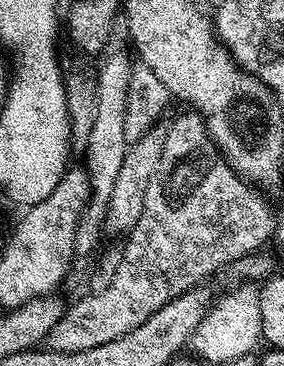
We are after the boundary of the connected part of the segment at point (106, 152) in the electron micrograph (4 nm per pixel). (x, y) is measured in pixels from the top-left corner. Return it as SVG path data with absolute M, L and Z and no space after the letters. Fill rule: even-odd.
M126 54L105 55L106 63L101 63L98 71L98 91L100 97L96 103L96 125L84 155L84 169L90 177L90 202L76 232L76 251L79 255L93 255L99 249L98 233L101 235L106 221L106 205L112 196L112 187L116 185L116 176L120 173L120 163L124 161L124 152L128 143L124 140L124 112L128 112L128 88L132 61ZM95 249L95 250L94 250ZM94 250L94 251L93 251Z

